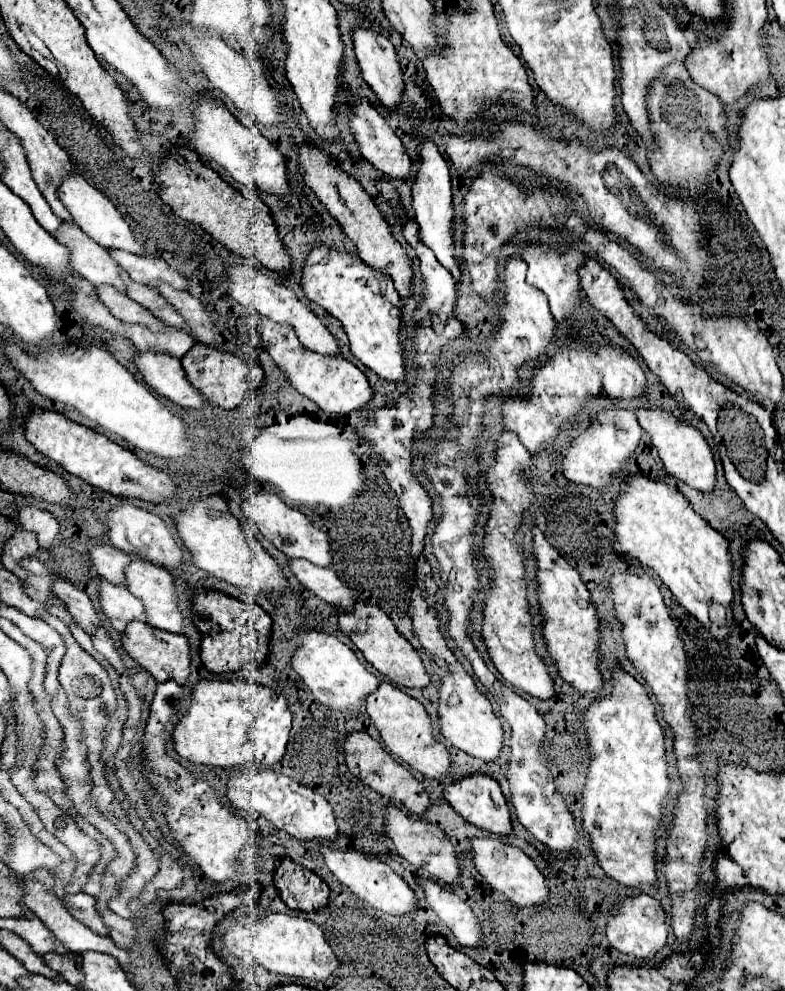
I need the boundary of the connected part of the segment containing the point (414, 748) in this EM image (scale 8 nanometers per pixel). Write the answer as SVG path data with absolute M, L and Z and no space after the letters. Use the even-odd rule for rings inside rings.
M383 682L377 688L377 692L369 694L367 714L371 716L373 724L377 726L387 750L393 752L397 758L401 758L411 768L415 768L417 772L421 772L425 778L441 780L441 778L453 774L451 752L441 742L435 740L431 718L419 700L403 694L393 684Z

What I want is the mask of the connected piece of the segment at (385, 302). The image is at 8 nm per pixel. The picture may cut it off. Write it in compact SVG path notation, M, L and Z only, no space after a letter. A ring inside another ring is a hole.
M315 246L311 250L311 254L307 256L301 284L305 288L307 298L311 298L319 306L323 306L337 320L341 320L341 324L349 336L349 342L351 342L351 352L367 368L377 372L387 382L399 382L399 384L405 382L405 376L407 376L407 372L405 372L405 350L407 348L401 340L401 306L403 306L403 300L397 294L397 290L393 288L393 280L389 280L389 276L369 268L357 256L343 254L343 252L337 252L333 248L327 248L327 246Z

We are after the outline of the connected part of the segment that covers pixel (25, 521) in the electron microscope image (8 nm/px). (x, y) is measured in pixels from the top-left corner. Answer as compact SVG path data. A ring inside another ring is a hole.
M25 506L19 510L19 522L27 532L33 532L37 536L37 542L43 550L55 544L55 538L59 534L59 524L49 512Z

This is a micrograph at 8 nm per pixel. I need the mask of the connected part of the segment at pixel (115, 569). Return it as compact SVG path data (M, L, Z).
M105 544L105 546L91 548L91 560L101 578L105 578L117 586L127 586L125 566L133 560L133 556L113 548L111 544Z

